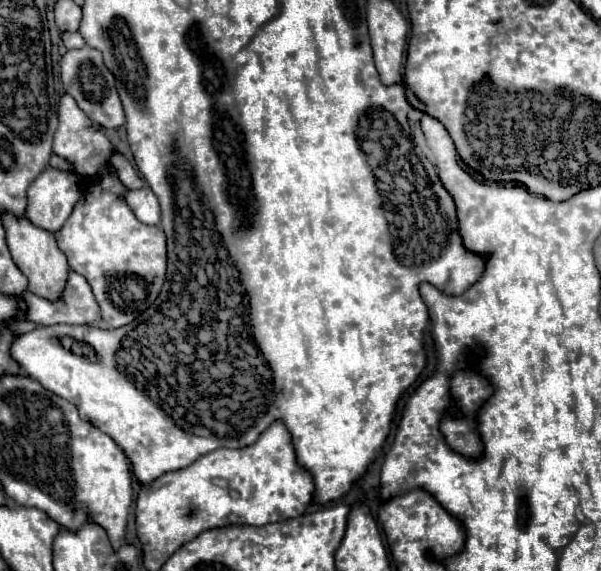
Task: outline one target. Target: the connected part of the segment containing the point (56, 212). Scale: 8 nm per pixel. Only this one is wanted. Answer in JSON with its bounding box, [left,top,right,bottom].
[26,169,78,233]

